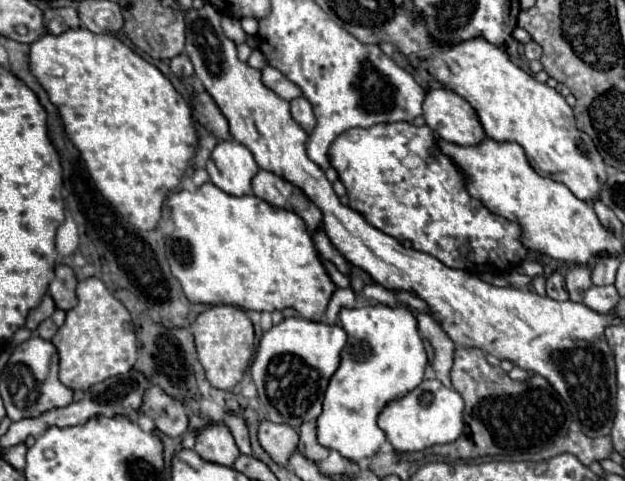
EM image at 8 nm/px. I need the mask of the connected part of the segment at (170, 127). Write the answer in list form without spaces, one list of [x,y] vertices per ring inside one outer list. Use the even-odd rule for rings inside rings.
[[[69,28],[59,36],[43,34],[37,38],[29,50],[29,70],[57,106],[65,134],[85,160],[97,190],[135,228],[153,230],[161,218],[167,192],[181,182],[187,162],[199,146],[187,100],[153,64],[135,54],[119,38],[93,34],[87,28]]]

